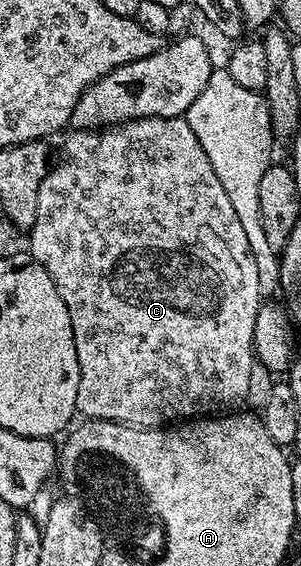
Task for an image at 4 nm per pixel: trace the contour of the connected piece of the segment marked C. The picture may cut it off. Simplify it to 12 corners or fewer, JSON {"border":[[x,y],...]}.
{"border":[[185,117],[66,142],[77,413],[233,411],[258,269]]}

